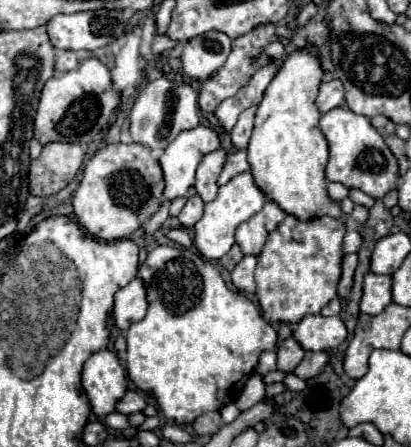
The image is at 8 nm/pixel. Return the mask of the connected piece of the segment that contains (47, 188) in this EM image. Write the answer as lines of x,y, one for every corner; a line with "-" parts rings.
48,143
38,159
30,161
28,189
30,195
48,197
64,189
80,171
84,151
76,143

